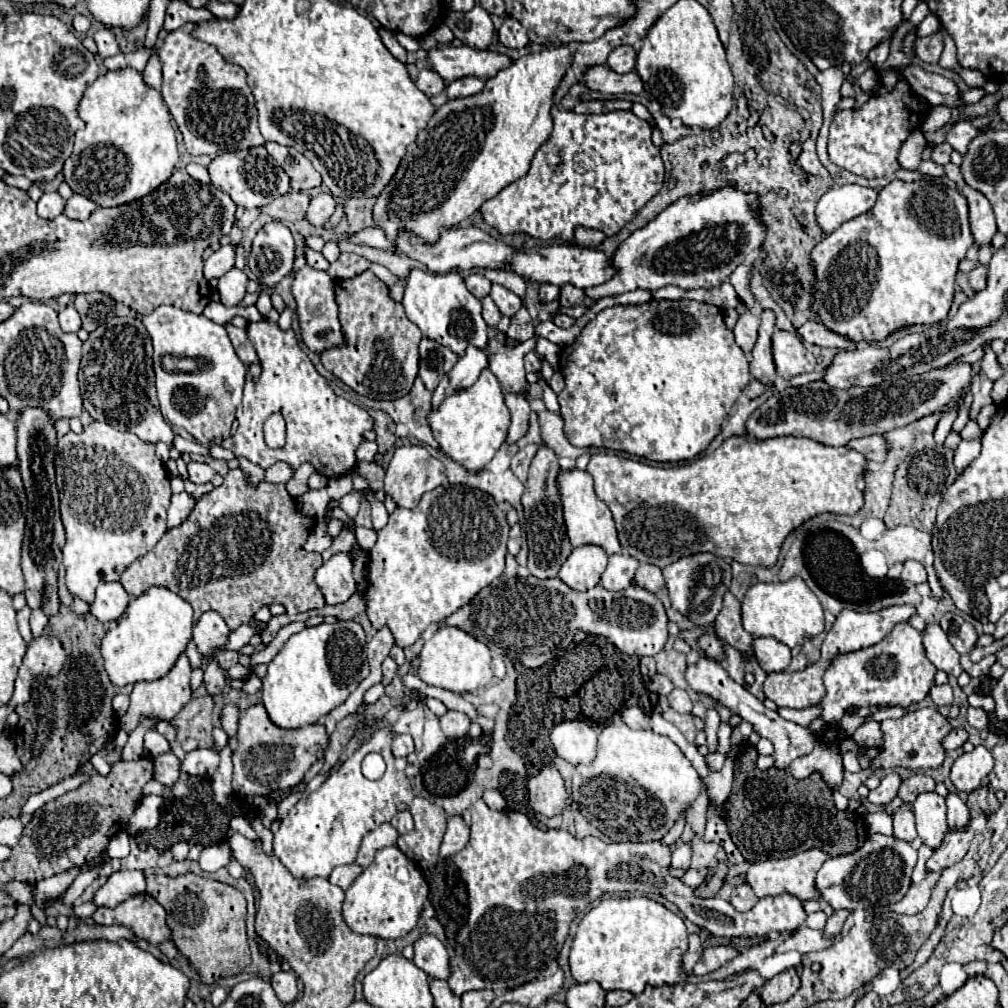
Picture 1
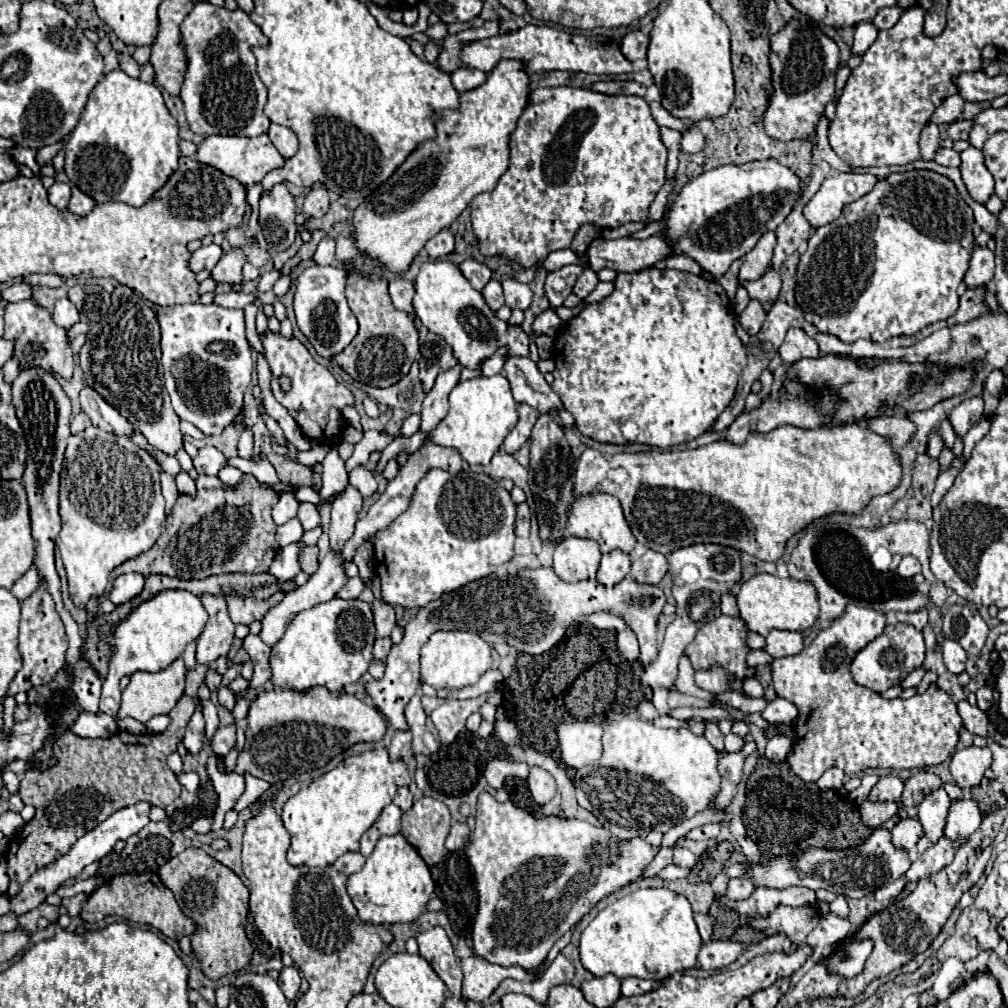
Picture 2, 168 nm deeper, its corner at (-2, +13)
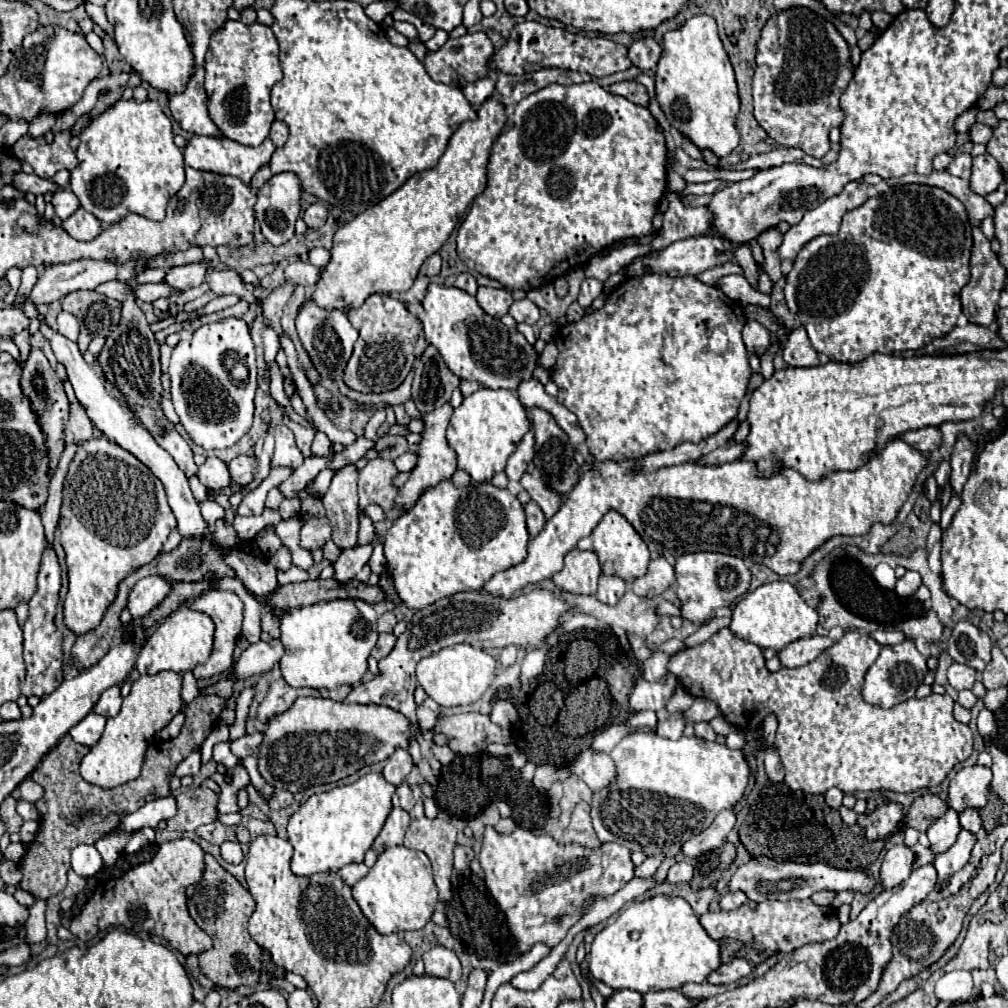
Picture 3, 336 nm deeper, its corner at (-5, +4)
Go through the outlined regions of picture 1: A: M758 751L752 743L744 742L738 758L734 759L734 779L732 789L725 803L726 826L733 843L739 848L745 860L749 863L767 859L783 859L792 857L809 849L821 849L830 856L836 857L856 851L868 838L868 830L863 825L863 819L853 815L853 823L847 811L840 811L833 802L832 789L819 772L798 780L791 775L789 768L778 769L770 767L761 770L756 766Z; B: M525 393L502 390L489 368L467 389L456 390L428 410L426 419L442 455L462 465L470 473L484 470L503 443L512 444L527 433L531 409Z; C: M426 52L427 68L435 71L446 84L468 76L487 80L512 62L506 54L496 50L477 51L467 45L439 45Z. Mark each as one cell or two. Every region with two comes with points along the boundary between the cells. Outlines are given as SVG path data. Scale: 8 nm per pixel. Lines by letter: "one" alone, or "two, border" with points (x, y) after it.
A: one
B: two, border (504, 390), (502, 393), (503, 400), (509, 413), (506, 442)
C: one

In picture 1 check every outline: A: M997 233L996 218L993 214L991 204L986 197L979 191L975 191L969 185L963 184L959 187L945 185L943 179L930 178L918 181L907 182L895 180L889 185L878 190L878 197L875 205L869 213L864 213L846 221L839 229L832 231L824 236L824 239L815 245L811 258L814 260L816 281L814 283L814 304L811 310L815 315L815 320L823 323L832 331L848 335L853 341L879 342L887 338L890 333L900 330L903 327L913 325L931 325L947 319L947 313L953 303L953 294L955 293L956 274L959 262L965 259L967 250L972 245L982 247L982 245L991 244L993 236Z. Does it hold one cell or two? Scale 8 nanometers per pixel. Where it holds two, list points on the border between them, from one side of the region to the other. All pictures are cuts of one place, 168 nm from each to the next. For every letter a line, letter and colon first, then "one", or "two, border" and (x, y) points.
A: two, border (960, 188), (966, 199), (968, 225), (974, 244)

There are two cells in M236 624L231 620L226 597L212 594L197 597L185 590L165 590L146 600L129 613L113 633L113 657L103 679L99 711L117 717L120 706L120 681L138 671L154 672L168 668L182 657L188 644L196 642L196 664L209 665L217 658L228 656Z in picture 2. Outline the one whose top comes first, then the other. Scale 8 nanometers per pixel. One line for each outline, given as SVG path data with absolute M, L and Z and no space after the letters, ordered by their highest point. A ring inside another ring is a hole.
M165 590L146 600L129 613L113 633L113 657L109 671L103 679L99 711L117 717L120 706L120 681L138 671L154 672L168 668L173 661L182 657L188 644L196 642L207 625L207 609L200 597L185 590Z
M212 594L200 597L208 613L207 625L196 641L196 664L209 665L217 658L228 656L236 624L231 620L226 597Z

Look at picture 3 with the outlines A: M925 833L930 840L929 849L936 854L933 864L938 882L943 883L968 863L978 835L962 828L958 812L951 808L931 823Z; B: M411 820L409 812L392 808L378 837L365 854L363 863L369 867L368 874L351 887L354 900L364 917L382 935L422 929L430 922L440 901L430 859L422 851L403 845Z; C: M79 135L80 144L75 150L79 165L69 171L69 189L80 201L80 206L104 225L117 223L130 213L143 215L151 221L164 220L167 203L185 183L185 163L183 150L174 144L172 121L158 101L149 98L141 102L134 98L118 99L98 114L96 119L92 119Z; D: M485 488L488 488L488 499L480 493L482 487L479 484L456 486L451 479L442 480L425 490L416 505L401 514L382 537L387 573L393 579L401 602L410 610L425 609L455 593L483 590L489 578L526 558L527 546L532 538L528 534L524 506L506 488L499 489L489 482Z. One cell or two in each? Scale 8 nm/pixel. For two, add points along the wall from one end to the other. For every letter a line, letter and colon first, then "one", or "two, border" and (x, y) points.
A: two, border (962, 828), (953, 843), (946, 850), (936, 854)
B: two, border (402, 845), (388, 846), (376, 858), (371, 868)
C: one
D: one

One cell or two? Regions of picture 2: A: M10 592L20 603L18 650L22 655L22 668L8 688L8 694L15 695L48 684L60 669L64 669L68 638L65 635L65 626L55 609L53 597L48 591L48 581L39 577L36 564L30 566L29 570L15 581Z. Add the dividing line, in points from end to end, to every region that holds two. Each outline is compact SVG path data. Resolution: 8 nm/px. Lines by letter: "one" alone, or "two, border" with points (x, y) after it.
A: two, border (40, 577), (36, 587), (27, 597), (19, 602)

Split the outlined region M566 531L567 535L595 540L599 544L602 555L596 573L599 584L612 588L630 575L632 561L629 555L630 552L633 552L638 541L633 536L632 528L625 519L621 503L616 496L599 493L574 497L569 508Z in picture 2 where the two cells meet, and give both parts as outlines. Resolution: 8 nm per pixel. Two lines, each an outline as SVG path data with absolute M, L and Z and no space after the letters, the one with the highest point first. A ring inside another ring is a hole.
M607 493L574 497L569 508L566 531L567 535L573 537L595 540L599 544L601 555L607 555L613 551L630 554L638 542L625 519L621 503L616 496Z
M613 551L610 554L602 555L596 579L599 584L612 588L630 575L631 558L630 554Z

